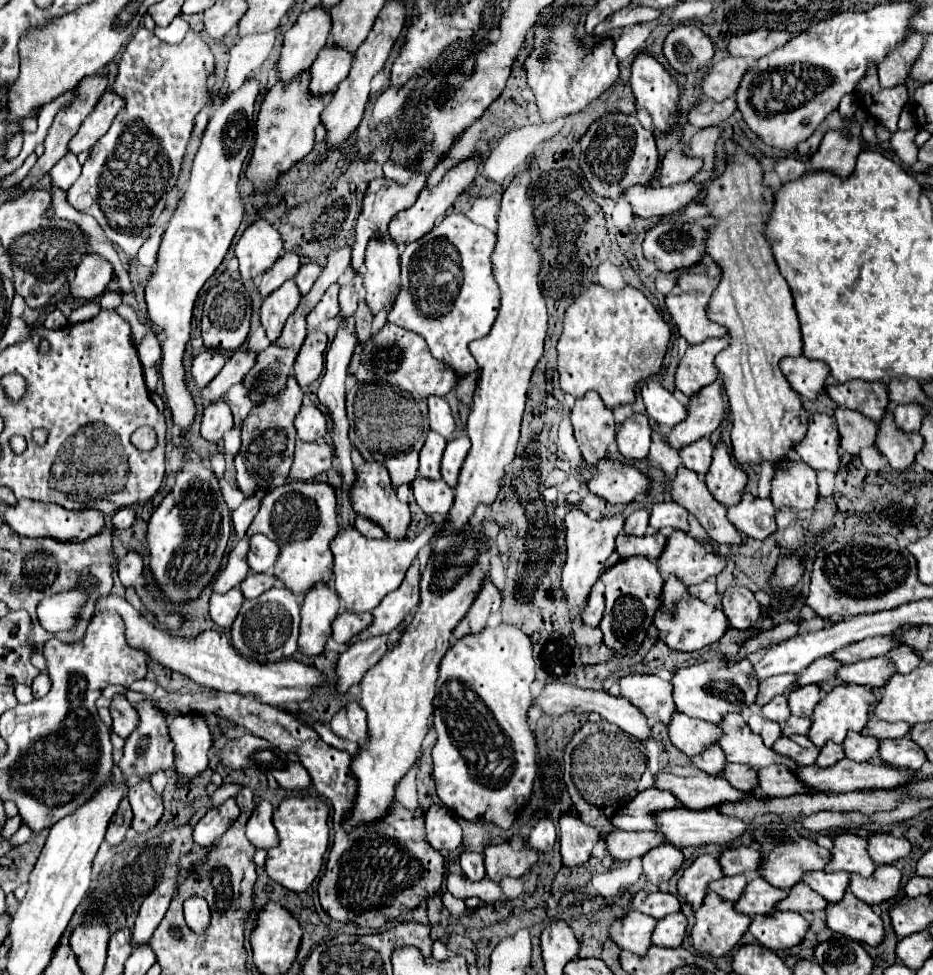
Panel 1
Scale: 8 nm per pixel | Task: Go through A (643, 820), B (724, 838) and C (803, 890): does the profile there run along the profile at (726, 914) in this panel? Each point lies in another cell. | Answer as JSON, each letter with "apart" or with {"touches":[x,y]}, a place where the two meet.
{"A":"apart","B":"apart","C":"apart"}

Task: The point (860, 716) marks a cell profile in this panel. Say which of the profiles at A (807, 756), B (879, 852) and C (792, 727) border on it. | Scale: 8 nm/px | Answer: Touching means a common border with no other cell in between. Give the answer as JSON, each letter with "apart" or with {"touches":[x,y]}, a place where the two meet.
{"A":{"touches":[813,742]},"B":"apart","C":{"touches":[810,726]}}

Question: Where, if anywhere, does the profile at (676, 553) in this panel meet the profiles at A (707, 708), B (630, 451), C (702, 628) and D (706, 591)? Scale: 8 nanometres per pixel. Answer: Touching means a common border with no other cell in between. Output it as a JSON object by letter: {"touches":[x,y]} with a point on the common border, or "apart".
{"A":"apart","B":"apart","C":{"touches":[677,579]},"D":{"touches":[701,582]}}

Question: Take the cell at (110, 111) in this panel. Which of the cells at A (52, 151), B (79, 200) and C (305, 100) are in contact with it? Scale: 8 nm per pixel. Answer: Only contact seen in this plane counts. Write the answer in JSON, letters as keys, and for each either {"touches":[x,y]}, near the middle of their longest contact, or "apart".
{"A":{"touches":[85,118]},"B":{"touches":[113,118]},"C":"apart"}

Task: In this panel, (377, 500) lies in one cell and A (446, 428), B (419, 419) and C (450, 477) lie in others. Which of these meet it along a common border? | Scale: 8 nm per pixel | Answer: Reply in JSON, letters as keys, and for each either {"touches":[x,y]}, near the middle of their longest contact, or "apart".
{"A":"apart","B":{"touches":[385,469]},"C":"apart"}

